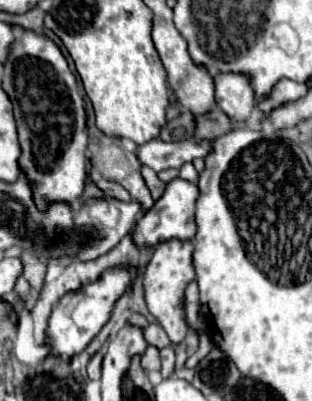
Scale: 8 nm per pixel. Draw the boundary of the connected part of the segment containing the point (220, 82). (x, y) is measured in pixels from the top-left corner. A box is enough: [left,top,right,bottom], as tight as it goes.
[215,74,253,124]

